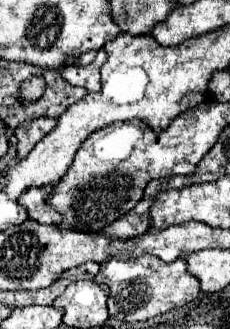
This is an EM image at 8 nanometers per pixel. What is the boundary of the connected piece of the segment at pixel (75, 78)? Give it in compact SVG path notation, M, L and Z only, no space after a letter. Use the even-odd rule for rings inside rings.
M98 50L92 64L88 64L88 66L76 66L76 64L66 66L62 70L62 78L66 82L70 82L72 86L84 86L88 92L96 92L96 90L100 90L100 66L104 64L104 58L106 58L106 52Z

